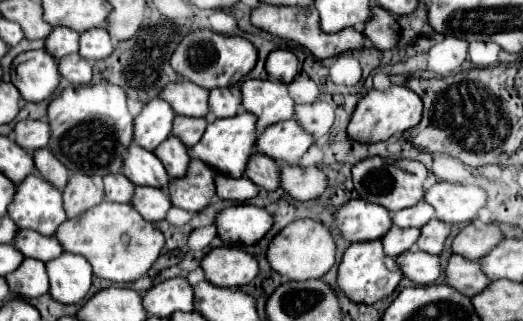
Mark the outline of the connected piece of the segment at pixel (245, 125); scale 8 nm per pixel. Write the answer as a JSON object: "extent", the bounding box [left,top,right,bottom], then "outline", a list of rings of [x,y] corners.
{"extent":[188,112,258,178],"outline":[[[240,112],[234,118],[220,118],[214,120],[212,124],[208,124],[204,136],[200,138],[200,142],[196,146],[192,146],[188,152],[192,158],[198,158],[202,162],[206,162],[210,168],[214,168],[216,172],[224,172],[226,176],[232,178],[240,178],[246,170],[246,162],[256,146],[258,134],[256,134],[256,116],[250,112]]]}

